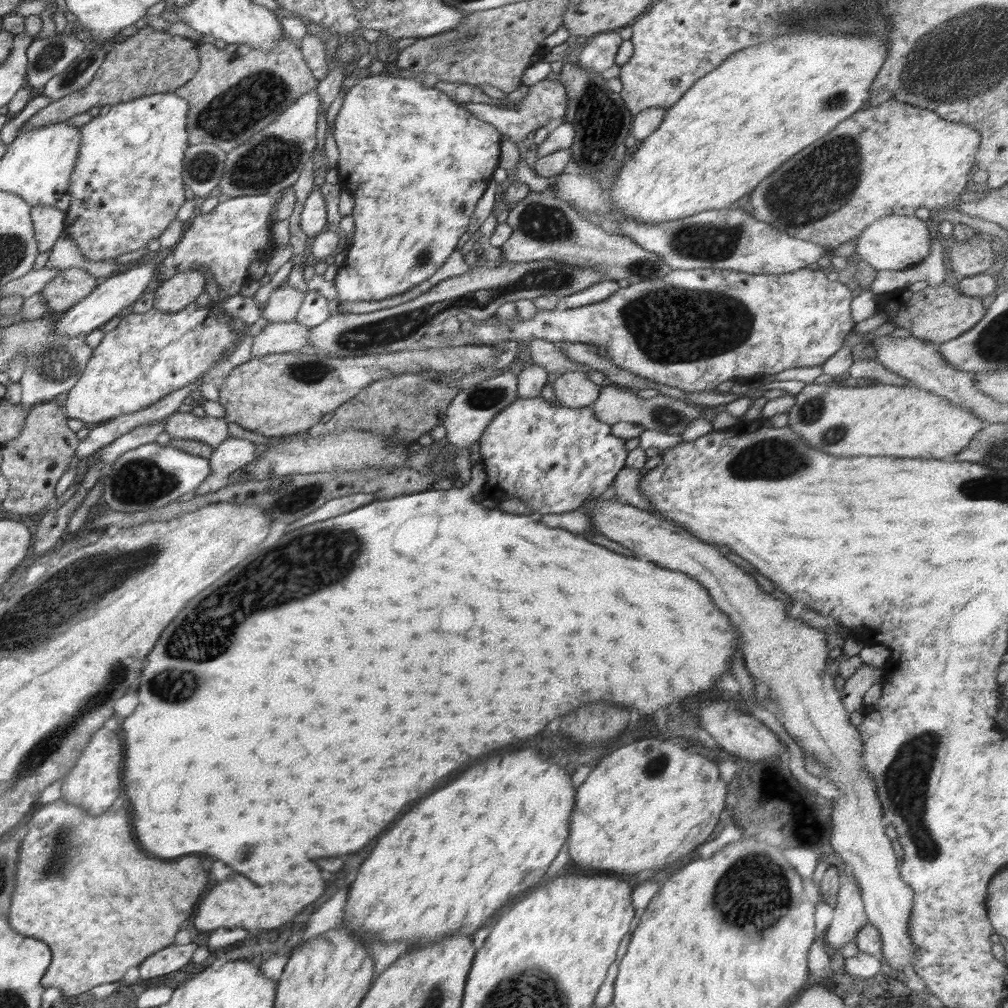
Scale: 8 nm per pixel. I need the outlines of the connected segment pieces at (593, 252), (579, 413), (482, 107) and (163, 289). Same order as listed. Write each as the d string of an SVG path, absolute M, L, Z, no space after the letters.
M530 191L520 202L510 205L508 223L512 234L500 248L508 262L534 262L548 258L579 266L593 268L607 276L608 281L627 280L636 284L645 280L662 278L673 271L662 256L654 254L632 239L614 235L588 220L582 220L572 206L550 192Z
M540 395L536 398L514 399L513 403L510 403L508 407L504 408L504 410L486 426L486 431L482 434L481 438L478 439L478 444L480 444L480 465L485 468L486 475L485 487L481 492L485 494L486 498L498 498L500 502L503 501L504 498L520 498L520 500L526 502L527 506L530 506L533 511L539 512L542 515L557 515L575 511L580 508L582 503L597 499L609 493L612 489L616 474L618 474L622 468L626 467L626 440L612 435L610 424L605 424L602 423L601 420L598 420L593 414L593 410L589 407L572 408L557 403L550 403Z
M546 78L544 81L530 86L530 90L524 99L514 108L474 102L462 102L459 106L471 112L476 118L493 124L502 135L507 135L509 140L516 143L519 148L530 132L534 132L534 130L538 130L540 127L546 126L549 122L556 119L560 120L564 116L567 109L567 98L566 90L564 90L562 83L549 81Z
M198 270L179 272L157 285L153 307L160 312L178 312L201 295L205 277Z

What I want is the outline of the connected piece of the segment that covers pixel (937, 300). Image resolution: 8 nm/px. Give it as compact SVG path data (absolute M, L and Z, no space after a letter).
M948 283L928 286L918 292L909 288L885 290L877 297L877 312L884 312L888 322L894 322L898 328L906 328L911 336L932 343L945 343L969 331L987 311L981 297L966 296Z

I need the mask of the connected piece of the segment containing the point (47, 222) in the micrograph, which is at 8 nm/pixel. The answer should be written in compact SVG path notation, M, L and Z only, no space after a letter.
M36 206L32 208L34 231L40 252L51 250L54 243L61 238L65 230L66 212L53 206Z

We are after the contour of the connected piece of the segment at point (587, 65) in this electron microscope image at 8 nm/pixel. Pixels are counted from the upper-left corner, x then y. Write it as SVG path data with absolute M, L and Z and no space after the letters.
M619 30L606 31L593 35L588 44L580 49L577 63L582 71L603 73L615 64L615 56L618 54L622 42Z

